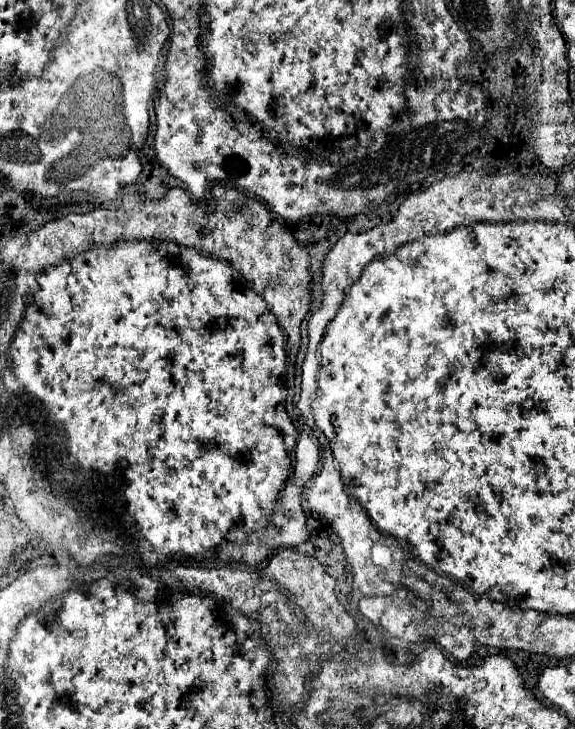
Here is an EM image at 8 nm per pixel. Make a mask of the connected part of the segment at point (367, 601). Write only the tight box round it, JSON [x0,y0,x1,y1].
[359,595,391,627]

